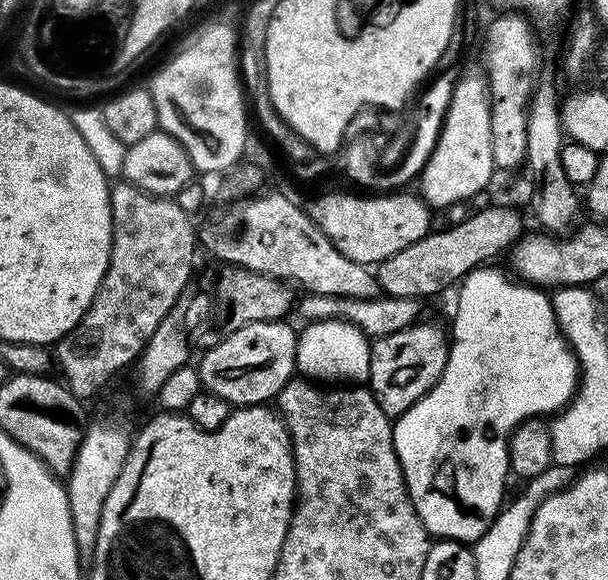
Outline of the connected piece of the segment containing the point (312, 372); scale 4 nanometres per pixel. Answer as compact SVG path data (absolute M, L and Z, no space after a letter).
M314 320L303 325L296 338L296 370L313 382L364 382L370 374L369 337L345 320Z

